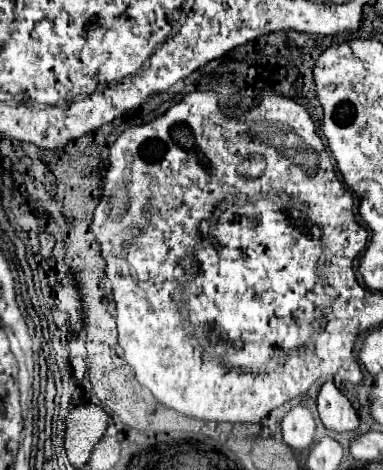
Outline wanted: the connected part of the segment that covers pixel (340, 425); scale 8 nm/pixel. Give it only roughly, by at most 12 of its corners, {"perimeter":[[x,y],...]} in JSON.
{"perimeter":[[326,382],[316,398],[322,424],[352,432],[360,418],[348,398]]}

